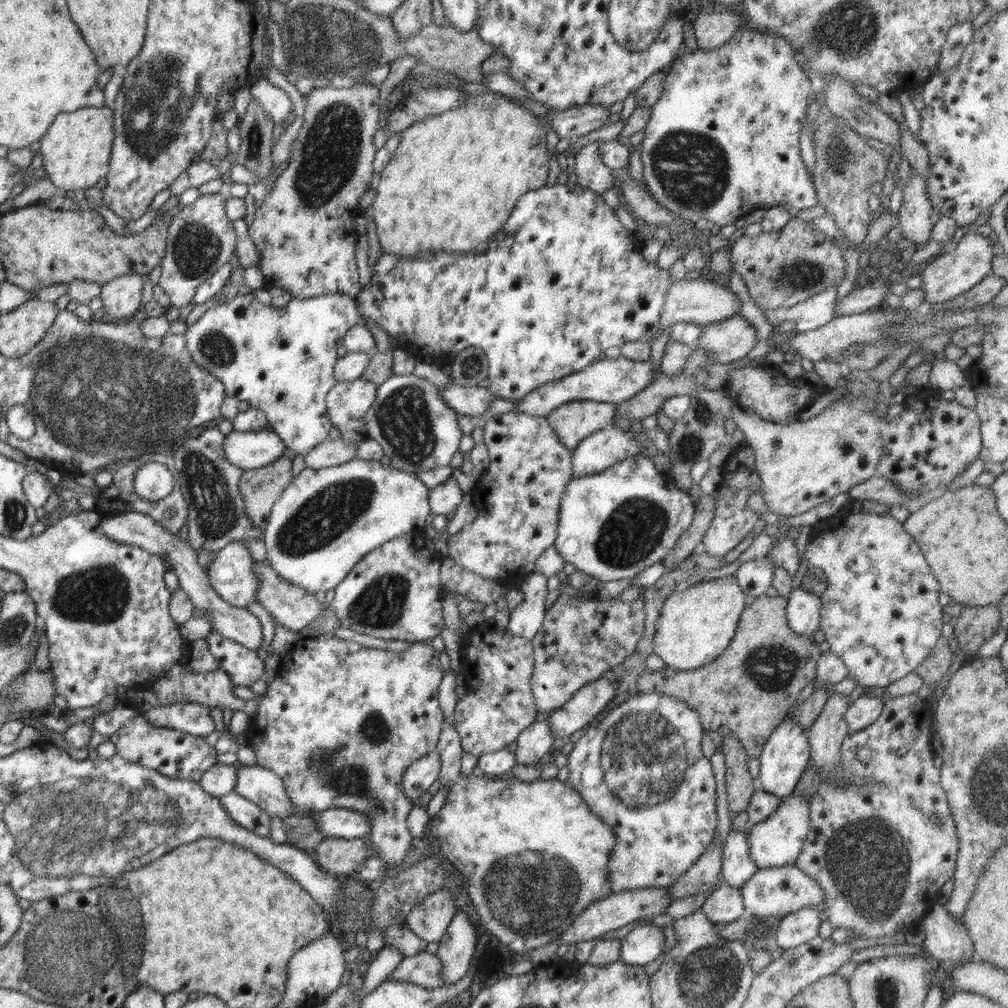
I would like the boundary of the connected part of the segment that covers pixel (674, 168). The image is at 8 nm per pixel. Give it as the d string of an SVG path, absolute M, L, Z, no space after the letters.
M741 26L738 31L722 47L713 50L698 48L696 51L679 55L665 69L666 81L663 83L662 95L651 107L651 115L645 129L644 140L641 142L641 160L644 166L643 181L649 193L677 218L683 220L711 220L718 227L733 225L733 223L750 212L758 209L772 207L784 207L789 213L789 218L796 217L802 208L812 208L818 204L816 191L812 186L812 180L808 174L806 165L800 156L800 143L798 137L806 126L806 110L813 96L810 79L800 65L800 61L794 54L790 44L774 34L760 34L756 30L750 30Z

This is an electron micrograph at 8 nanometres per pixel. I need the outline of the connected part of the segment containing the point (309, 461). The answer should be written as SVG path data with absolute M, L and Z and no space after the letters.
M342 438L332 441L326 440L323 444L318 444L311 452L308 452L304 458L305 468L326 468L332 465L339 465L356 459L356 443L344 443Z

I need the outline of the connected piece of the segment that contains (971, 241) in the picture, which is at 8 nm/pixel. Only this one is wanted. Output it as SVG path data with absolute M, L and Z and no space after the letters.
M975 228L962 231L957 238L956 248L952 252L942 252L936 256L935 260L921 273L920 288L926 292L925 307L952 300L974 288L985 276L991 274L993 259L991 244L991 241L982 233L976 233Z

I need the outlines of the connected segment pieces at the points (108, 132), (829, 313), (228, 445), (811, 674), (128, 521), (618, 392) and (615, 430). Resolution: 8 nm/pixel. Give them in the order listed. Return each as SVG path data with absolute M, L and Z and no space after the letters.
M86 107L74 112L61 112L39 140L38 170L61 193L93 187L110 172L109 156L113 140L113 110L110 107Z
M831 286L790 308L764 310L769 323L776 327L785 320L796 323L797 332L816 330L828 324L835 317L837 286Z
M265 428L246 432L233 430L223 441L226 459L243 471L272 464L284 456L285 448L275 432Z
M780 595L755 597L745 605L736 634L723 654L710 664L689 671L666 666L661 671L652 672L645 667L637 682L639 693L658 692L684 701L698 713L704 731L734 735L751 760L759 757L771 732L790 715L800 691L816 680L817 661L822 654L811 636L802 636L788 626L786 605L787 600Z
M140 512L120 513L112 517L104 517L100 520L99 528L113 541L138 546L146 552L159 556L161 554L169 569L178 576L179 587L187 594L196 608L204 610L212 617L211 624L218 633L250 648L250 650L261 652L262 625L260 625L258 618L247 608L232 606L212 588L206 570L198 564L198 555L183 536L170 534L150 516Z
M622 355L616 359L602 360L598 358L582 371L544 384L544 387L540 387L536 391L532 391L530 395L524 396L524 399L516 401L516 412L528 414L528 416L546 417L558 406L576 400L592 400L619 406L648 387L654 376L654 364L650 360L635 361L624 358Z
M611 425L586 436L572 451L573 476L593 475L638 455L652 457L640 448L632 430Z

